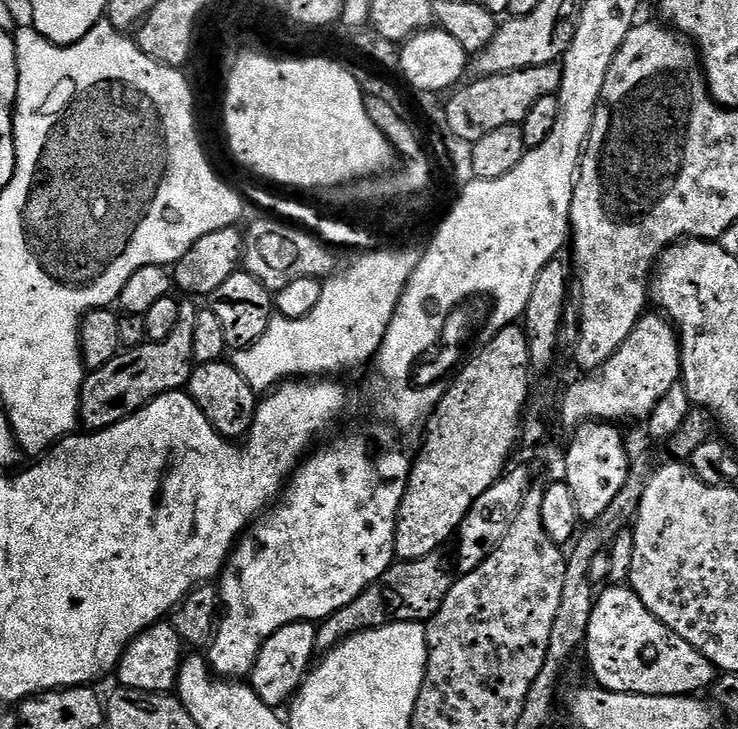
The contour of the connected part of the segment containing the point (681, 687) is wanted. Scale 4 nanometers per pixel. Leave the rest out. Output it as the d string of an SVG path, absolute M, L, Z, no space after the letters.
M612 584L599 589L595 597L589 628L586 630L582 655L588 659L588 668L599 687L611 692L633 692L643 696L690 696L711 689L718 679L718 669L698 649L690 646L686 638L678 638L670 626L666 626L646 606L631 586Z

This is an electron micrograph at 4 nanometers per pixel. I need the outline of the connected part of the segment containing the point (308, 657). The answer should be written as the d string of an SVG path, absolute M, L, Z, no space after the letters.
M299 620L297 624L287 624L274 634L270 634L270 638L266 638L266 642L258 650L250 683L258 698L266 702L266 706L277 710L283 709L283 704L285 703L285 707L299 692L300 685L304 683L313 667L312 656L317 655L316 630L317 625L306 620Z

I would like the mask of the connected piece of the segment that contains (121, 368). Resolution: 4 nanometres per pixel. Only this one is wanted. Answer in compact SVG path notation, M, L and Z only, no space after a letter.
M181 303L178 326L174 326L174 334L170 334L170 338L162 342L145 342L137 348L121 351L120 355L106 362L106 366L88 372L80 391L79 423L83 427L85 424L85 429L102 432L142 410L165 392L187 389L194 367L192 351L197 311L197 305Z

